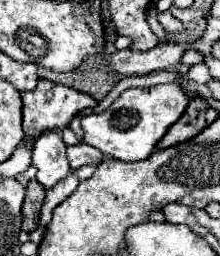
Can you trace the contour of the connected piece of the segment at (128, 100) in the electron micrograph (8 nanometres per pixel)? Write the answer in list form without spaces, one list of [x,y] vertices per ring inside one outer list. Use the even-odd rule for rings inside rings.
[[[180,83],[154,85],[148,89],[142,87],[126,89],[106,111],[82,117],[80,125],[84,131],[84,143],[120,161],[148,159],[156,143],[162,139],[168,127],[182,117],[186,107],[188,107],[188,97],[184,95]]]

